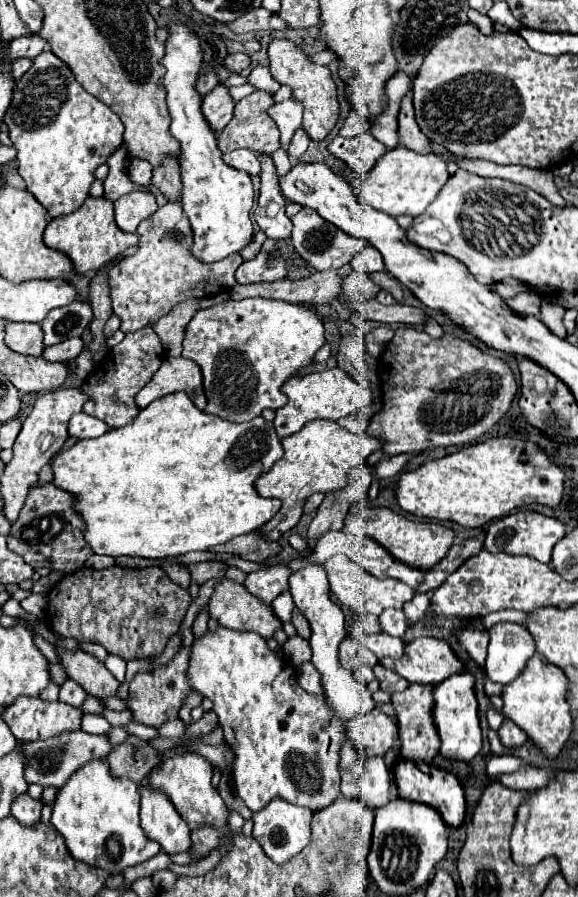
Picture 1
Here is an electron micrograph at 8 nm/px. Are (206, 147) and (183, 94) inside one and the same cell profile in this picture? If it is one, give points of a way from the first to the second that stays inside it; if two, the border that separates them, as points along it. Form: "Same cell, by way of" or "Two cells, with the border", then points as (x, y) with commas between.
Same cell, by way of (195, 123)

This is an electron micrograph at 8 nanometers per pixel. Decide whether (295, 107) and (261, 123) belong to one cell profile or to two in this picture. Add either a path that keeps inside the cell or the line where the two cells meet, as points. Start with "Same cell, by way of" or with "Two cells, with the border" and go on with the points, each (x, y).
Two cells, with the border (275, 103), (274, 106), (267, 110), (267, 114), (274, 120), (274, 123), (276, 123), (280, 130), (280, 145)

